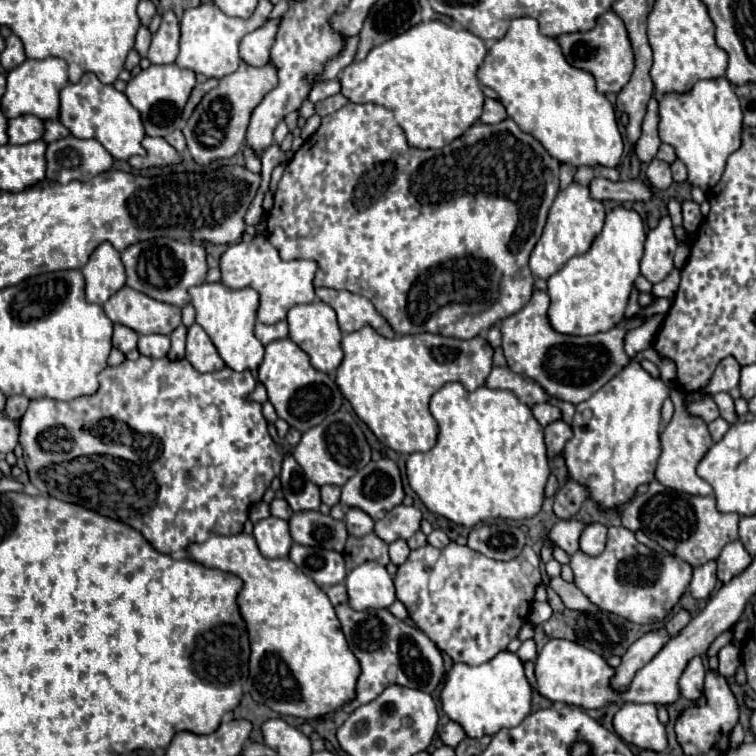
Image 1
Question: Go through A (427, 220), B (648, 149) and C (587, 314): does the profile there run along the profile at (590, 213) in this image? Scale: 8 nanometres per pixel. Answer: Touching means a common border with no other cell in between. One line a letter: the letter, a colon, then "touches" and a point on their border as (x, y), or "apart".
A: touches (540, 236)
B: apart
C: touches (581, 253)

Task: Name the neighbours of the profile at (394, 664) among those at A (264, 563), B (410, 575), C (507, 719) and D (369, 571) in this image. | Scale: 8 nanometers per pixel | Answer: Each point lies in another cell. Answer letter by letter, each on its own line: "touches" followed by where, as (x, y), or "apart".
A: touches (350, 651)
B: touches (428, 637)
C: touches (442, 682)
D: touches (365, 609)

